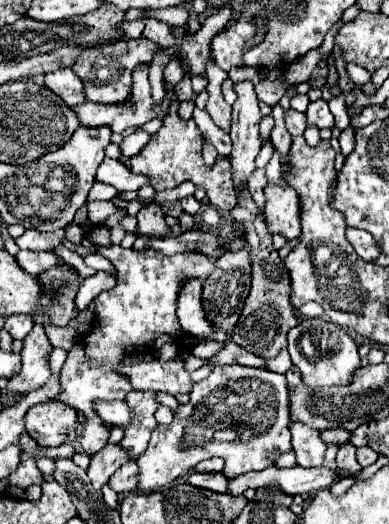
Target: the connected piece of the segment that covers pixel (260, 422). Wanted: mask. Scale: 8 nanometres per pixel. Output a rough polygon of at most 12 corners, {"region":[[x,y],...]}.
{"region":[[215,367],[135,461],[139,493],[291,451],[285,375]]}

